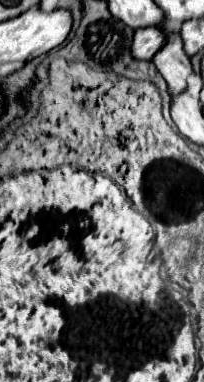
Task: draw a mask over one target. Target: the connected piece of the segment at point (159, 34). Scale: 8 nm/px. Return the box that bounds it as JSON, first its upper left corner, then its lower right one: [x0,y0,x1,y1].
[131,28,167,60]

